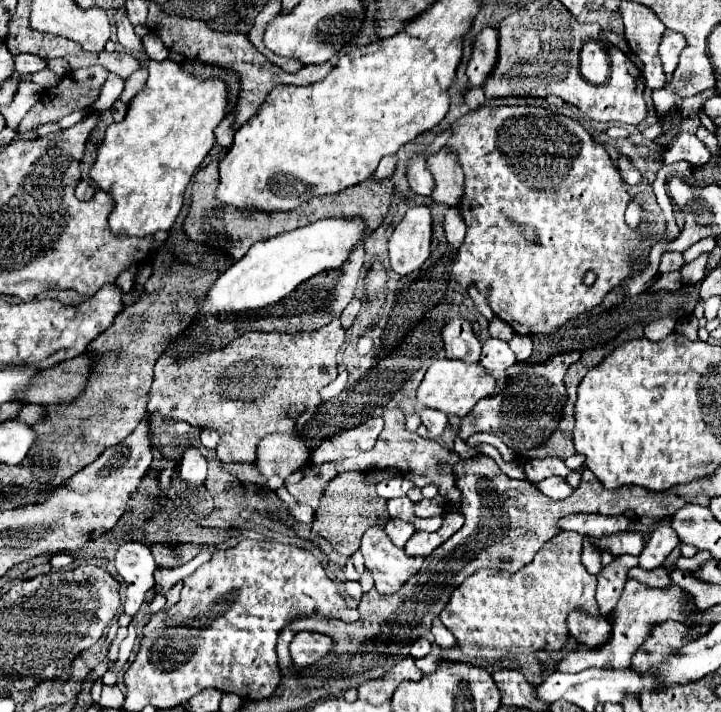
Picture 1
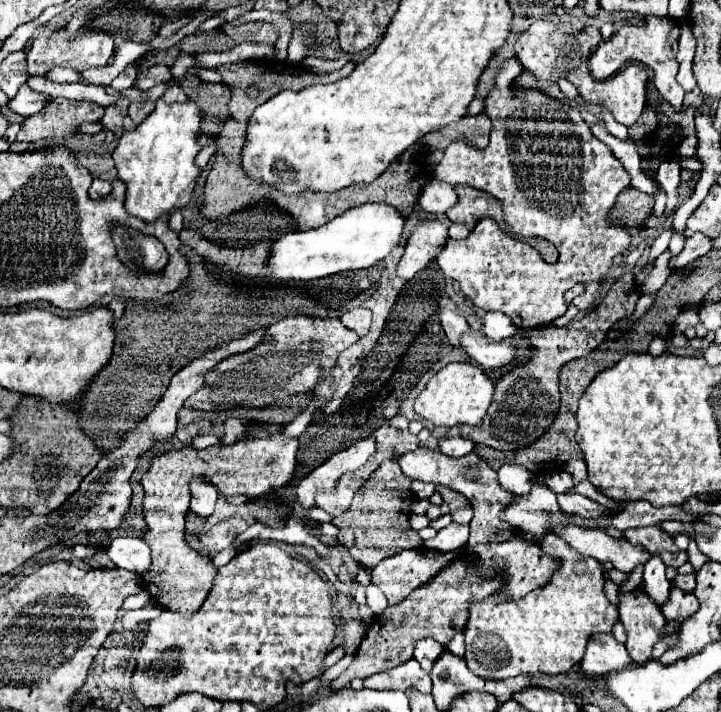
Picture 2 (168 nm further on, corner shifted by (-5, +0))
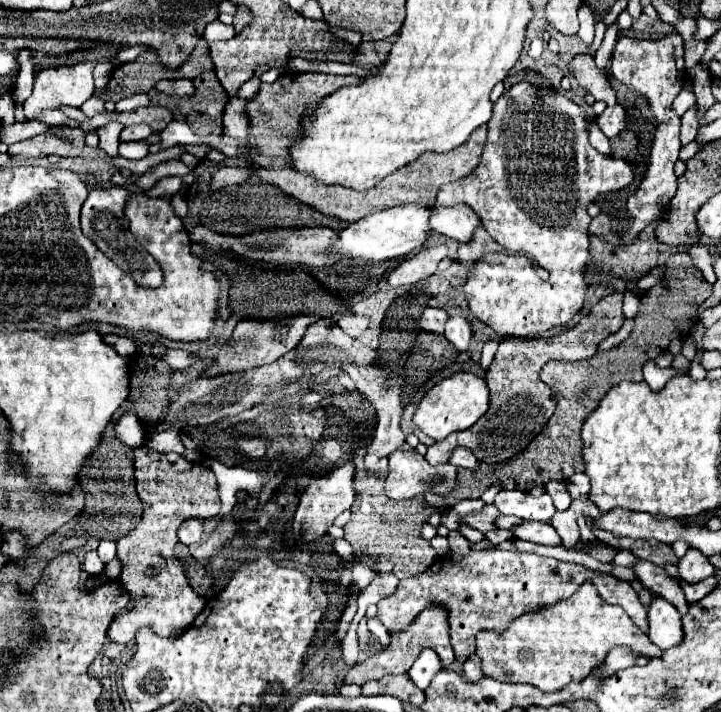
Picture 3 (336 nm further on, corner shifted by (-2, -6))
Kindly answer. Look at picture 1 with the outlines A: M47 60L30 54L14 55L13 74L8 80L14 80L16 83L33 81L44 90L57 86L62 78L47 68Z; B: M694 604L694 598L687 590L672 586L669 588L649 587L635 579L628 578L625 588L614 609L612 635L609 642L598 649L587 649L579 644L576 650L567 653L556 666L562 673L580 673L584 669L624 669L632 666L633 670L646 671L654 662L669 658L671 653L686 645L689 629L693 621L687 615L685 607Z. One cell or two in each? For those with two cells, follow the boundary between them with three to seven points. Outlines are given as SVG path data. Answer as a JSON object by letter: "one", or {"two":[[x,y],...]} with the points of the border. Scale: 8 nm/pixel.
{"A":{"two":[[46,68],[31,73],[13,73]]},"B":{"two":[[686,627],[682,623],[671,619],[657,622],[632,654],[630,659],[631,665]]}}

